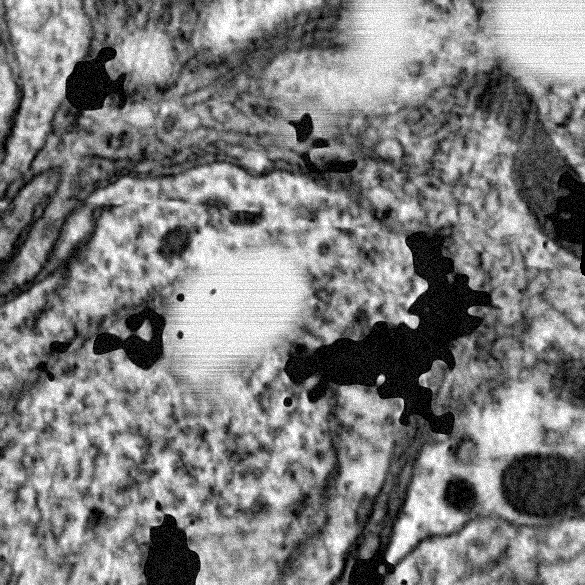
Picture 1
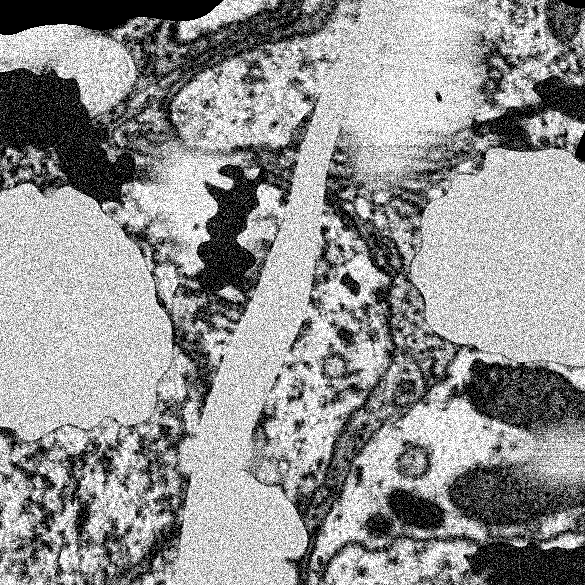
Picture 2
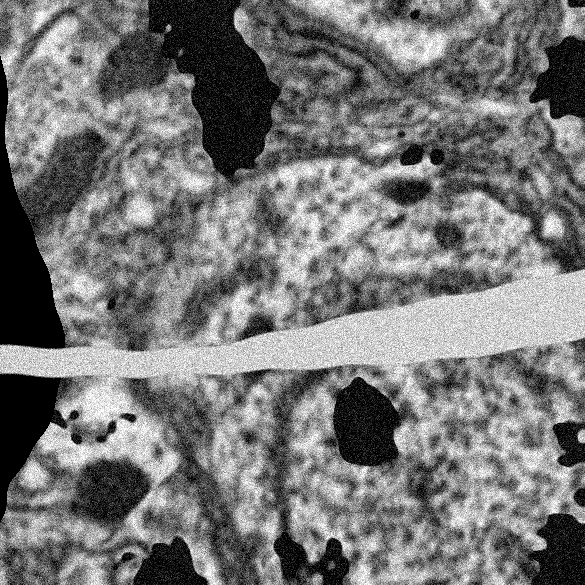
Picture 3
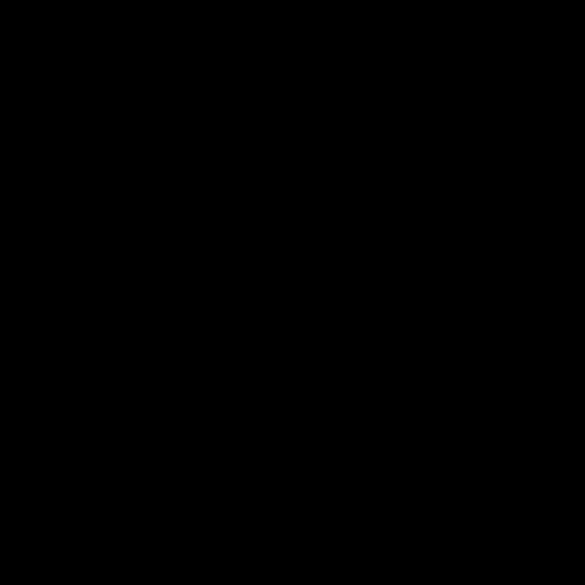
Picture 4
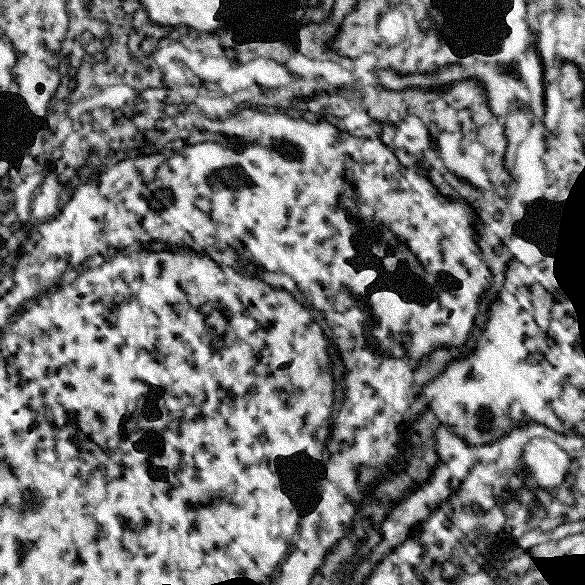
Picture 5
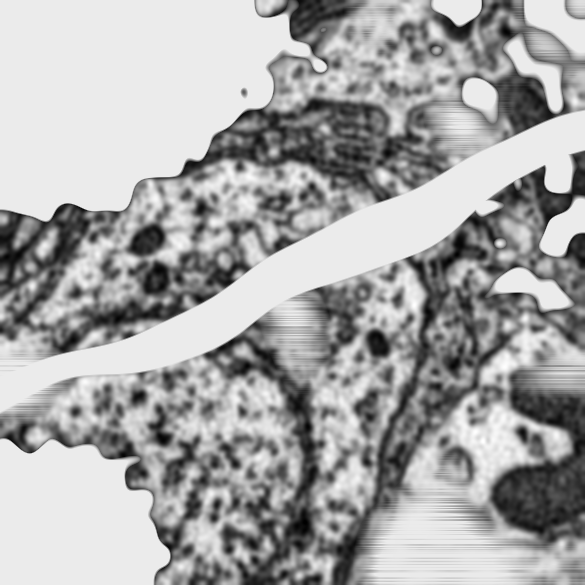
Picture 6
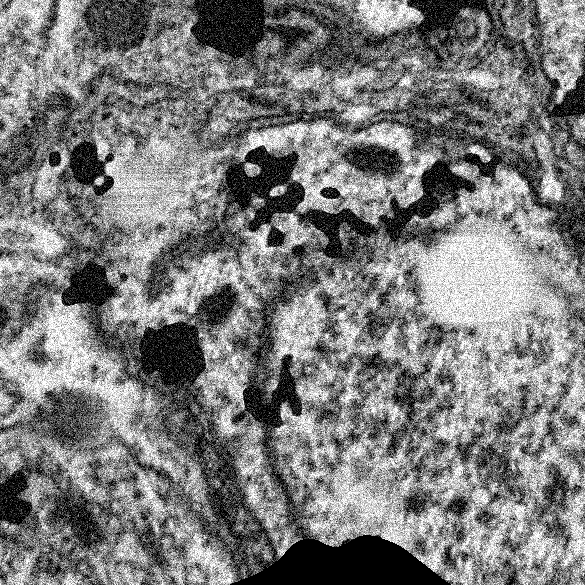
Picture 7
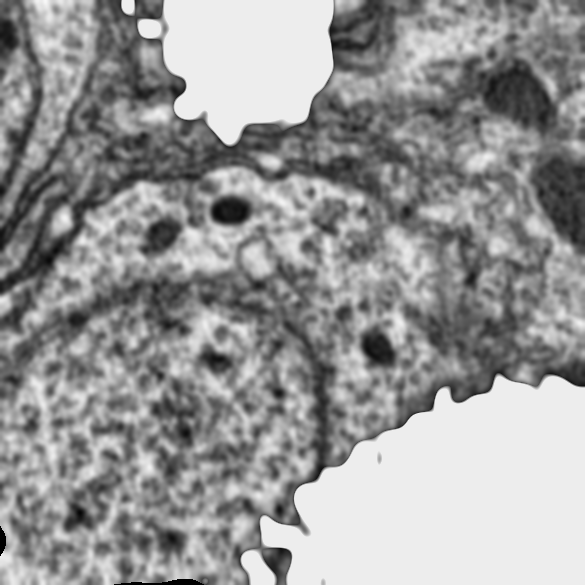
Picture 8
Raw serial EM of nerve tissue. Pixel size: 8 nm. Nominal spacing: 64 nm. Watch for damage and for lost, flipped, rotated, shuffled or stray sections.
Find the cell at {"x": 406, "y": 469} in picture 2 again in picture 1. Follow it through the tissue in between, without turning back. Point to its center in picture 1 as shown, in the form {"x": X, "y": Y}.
{"x": 466, "y": 452}

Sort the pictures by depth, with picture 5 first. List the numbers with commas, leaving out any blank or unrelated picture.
5, 7, 3, 8, 1, 6, 2

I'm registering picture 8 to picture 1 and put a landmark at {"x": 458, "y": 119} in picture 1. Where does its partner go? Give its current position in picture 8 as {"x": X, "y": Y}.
{"x": 475, "y": 121}

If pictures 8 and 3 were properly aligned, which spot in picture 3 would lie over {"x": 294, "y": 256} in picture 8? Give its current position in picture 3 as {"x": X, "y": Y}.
{"x": 346, "y": 235}

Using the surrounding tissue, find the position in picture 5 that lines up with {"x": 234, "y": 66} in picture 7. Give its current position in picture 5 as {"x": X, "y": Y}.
{"x": 344, "y": 63}

